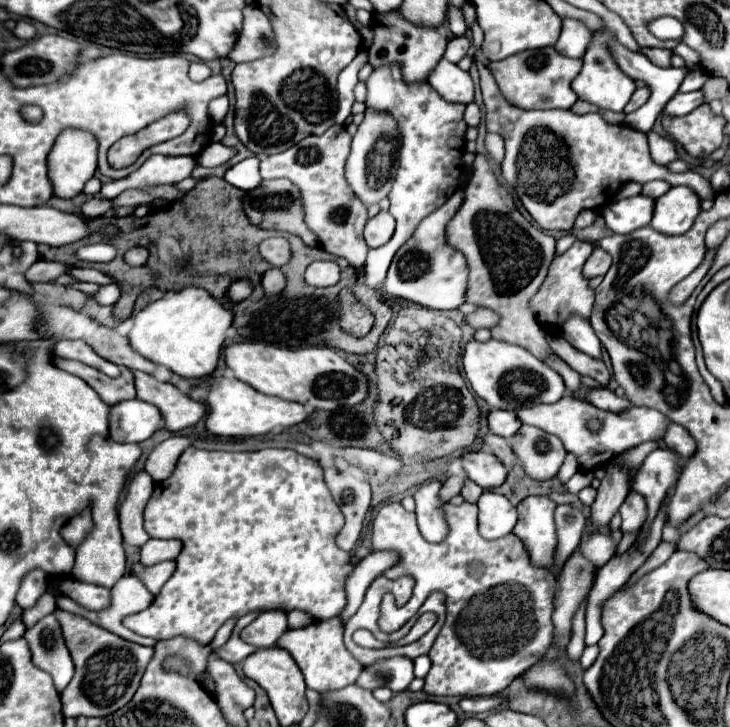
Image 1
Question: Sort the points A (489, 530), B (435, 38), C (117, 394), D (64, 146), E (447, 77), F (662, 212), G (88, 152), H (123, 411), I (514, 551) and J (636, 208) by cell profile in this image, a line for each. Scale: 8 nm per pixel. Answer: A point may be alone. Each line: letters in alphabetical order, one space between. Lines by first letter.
A
B
C
D G
E
F
H
I
J

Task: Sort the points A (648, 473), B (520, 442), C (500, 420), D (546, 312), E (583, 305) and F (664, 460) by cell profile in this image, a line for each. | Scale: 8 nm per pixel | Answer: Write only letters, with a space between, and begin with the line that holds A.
A F
B
C
D E

